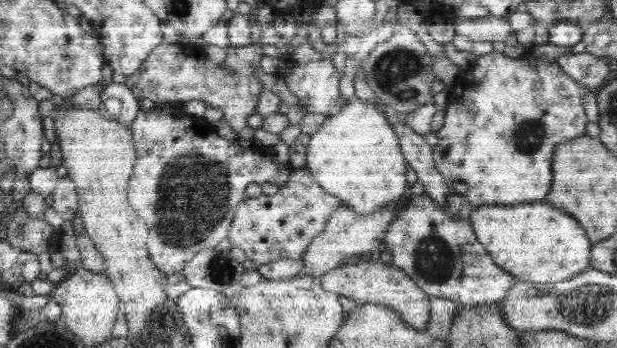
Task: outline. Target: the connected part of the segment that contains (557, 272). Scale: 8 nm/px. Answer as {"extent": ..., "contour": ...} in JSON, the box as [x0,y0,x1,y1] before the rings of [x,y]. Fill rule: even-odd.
{"extent":[469,203,591,283],"contour":[[[548,203],[485,205],[469,215],[477,240],[492,256],[493,262],[520,281],[558,283],[577,276],[591,267],[591,247],[586,231],[568,213]],[[540,239],[540,241],[532,241]]]}

